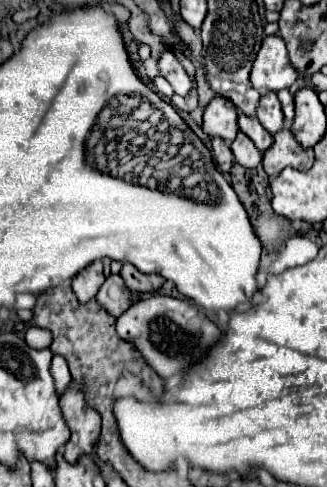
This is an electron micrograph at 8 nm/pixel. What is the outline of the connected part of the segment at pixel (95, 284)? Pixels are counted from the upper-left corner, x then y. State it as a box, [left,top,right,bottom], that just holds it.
[72,260,104,302]

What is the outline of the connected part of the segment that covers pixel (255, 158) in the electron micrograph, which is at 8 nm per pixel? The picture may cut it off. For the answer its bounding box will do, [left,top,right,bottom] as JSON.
[232,132,262,168]

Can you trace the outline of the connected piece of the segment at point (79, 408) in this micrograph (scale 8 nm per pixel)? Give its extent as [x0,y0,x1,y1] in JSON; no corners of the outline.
[60,382,100,464]

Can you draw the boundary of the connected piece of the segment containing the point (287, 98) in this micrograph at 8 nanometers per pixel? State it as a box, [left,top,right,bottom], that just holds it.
[278,90,294,128]

